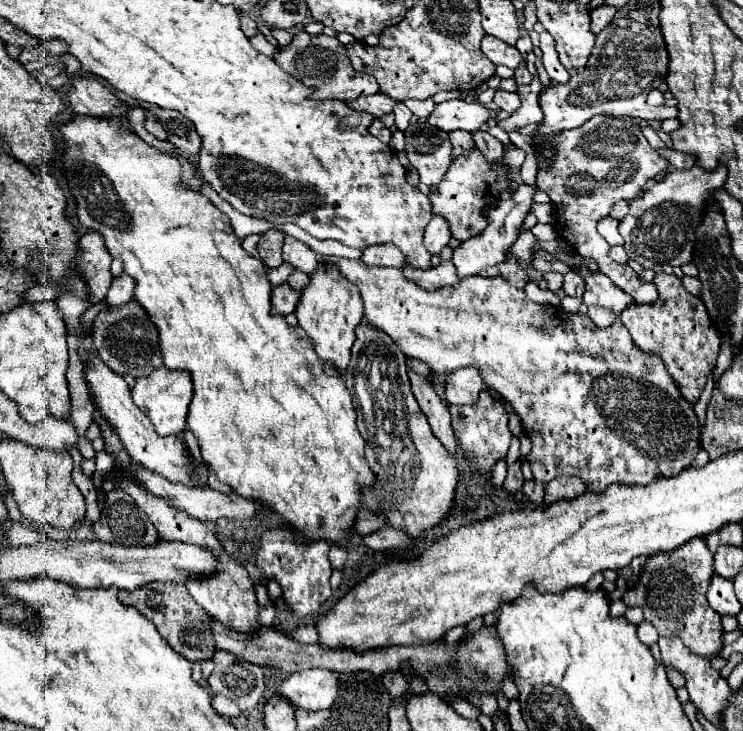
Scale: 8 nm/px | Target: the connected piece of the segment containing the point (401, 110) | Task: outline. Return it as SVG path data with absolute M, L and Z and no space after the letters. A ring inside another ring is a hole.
M398 103L396 109L394 109L394 117L396 117L396 127L400 131L406 131L408 125L410 125L410 117L412 117L412 111L404 105L404 103Z

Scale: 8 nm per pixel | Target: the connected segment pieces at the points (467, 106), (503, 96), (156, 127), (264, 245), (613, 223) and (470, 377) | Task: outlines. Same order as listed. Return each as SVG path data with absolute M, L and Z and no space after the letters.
M456 99L456 101L446 101L446 103L436 105L436 109L428 117L428 123L438 129L444 129L446 133L456 131L456 129L474 133L490 119L496 119L496 115L498 111L488 109L480 103Z
M502 89L496 91L496 95L494 95L494 103L496 103L500 109L508 111L508 113L514 113L514 111L520 107L518 93L508 93L508 91L502 91Z
M146 113L146 129L152 133L152 135L156 135L158 139L168 139L168 133L164 131L164 127L156 121L156 117L152 117L150 113Z
M270 229L270 231L262 233L262 237L258 241L260 259L272 269L280 267L282 265L282 245L284 245L284 233L282 231Z
M606 217L604 221L600 221L598 233L608 241L608 245L622 245L624 243L624 239L622 239L622 235L618 231L618 219Z
M460 369L446 375L446 399L454 405L472 405L478 401L480 393L486 389L486 383L480 371L474 369Z

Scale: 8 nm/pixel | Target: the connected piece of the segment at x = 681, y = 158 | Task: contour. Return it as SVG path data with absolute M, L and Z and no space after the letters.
M664 147L664 149L658 149L658 155L664 157L674 169L692 169L696 159L694 155L690 153L682 153L682 151L676 151L672 147Z

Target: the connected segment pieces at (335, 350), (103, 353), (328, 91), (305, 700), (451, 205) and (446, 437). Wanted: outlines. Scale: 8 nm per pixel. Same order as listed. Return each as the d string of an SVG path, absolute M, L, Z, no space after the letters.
M320 263L316 273L312 273L312 285L304 289L300 295L300 305L296 307L298 325L308 333L312 339L312 347L318 359L332 363L340 373L346 371L350 361L350 347L356 341L356 327L362 323L362 301L358 289L344 281L340 271L332 265Z
M128 301L120 307L106 305L94 319L94 349L104 363L120 375L144 377L162 365L162 355L158 349L158 331L148 319L146 311L136 303Z
M296 33L292 43L288 47L282 47L278 55L274 57L286 73L296 77L308 87L316 87L316 93L312 97L316 99L342 99L342 101L354 101L362 95L372 95L378 91L376 79L368 77L360 71L356 71L350 65L350 59L346 55L346 47L336 39L328 37L324 33L310 35L310 33Z
M306 669L292 673L276 691L296 707L318 711L328 709L340 695L342 675L332 669Z
M472 149L462 157L456 157L444 179L432 187L432 213L446 217L452 229L452 237L466 241L480 235L488 227L486 209L500 201L502 191L512 187L514 183L510 179L510 167L504 163L504 157L500 161L488 161L484 155L480 155L478 149Z
M408 371L408 377L410 377L410 383L412 383L412 393L414 393L422 413L428 417L428 423L430 423L434 435L446 447L448 455L454 457L456 455L456 437L454 437L454 431L452 431L448 407L440 401L440 397L436 395L434 387L426 381L426 377L422 377L414 371Z

